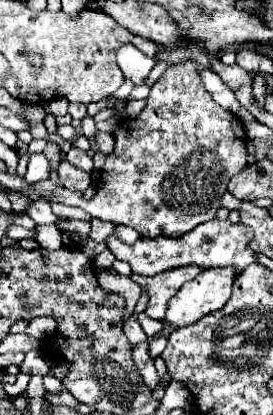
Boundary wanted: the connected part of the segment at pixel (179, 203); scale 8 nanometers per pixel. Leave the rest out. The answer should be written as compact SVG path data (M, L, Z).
M191 61L169 67L151 87L145 109L135 119L123 119L111 133L115 139L115 149L106 156L99 191L93 199L85 199L81 191L71 191L49 179L31 185L35 191L45 191L39 199L79 207L103 221L129 225L139 231L141 237L181 237L199 223L211 221L215 211L221 207L221 193L227 191L227 181L247 165L247 145L243 123L213 101L211 93L205 91L197 75L199 69L201 67Z

